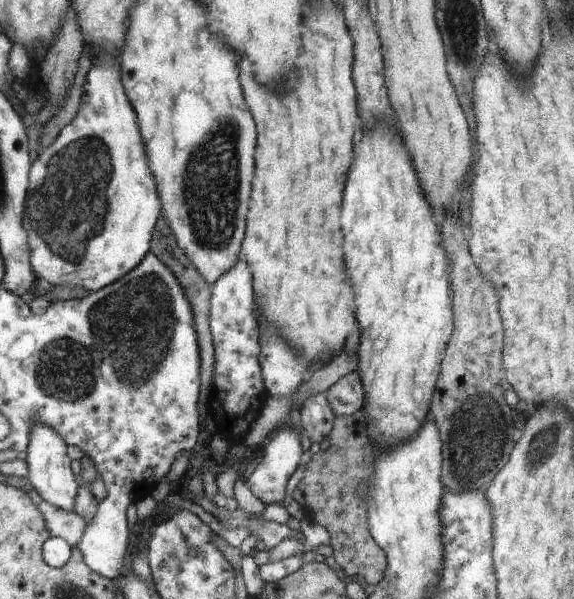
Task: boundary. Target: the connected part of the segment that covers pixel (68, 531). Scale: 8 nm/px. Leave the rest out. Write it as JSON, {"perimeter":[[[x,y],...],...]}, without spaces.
{"perimeter":[[[45,501],[38,507],[44,515],[44,524],[47,525],[51,537],[60,537],[70,546],[77,546],[85,532],[85,519],[74,512],[57,509]]]}

